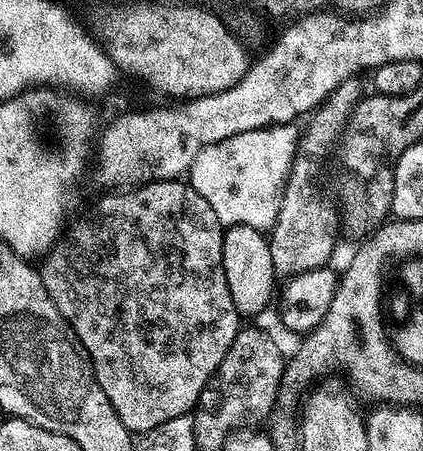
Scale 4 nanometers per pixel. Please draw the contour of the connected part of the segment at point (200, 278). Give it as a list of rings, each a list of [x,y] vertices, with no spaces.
[[[163,179],[161,183],[147,183],[145,187],[104,193],[104,196],[93,205],[92,212],[85,219],[78,220],[72,228],[70,227],[56,240],[56,246],[43,256],[44,267],[39,268],[39,273],[46,285],[46,293],[50,293],[54,305],[58,305],[58,313],[66,317],[78,341],[82,341],[92,362],[98,385],[102,385],[102,393],[106,393],[122,425],[130,433],[143,433],[152,431],[174,417],[189,414],[201,402],[204,386],[211,381],[212,374],[218,369],[218,365],[222,365],[222,357],[226,357],[226,349],[234,345],[234,337],[240,332],[242,326],[242,316],[234,307],[230,285],[227,284],[226,273],[223,272],[225,226],[220,223],[209,202],[204,197],[200,197],[187,182]]]

